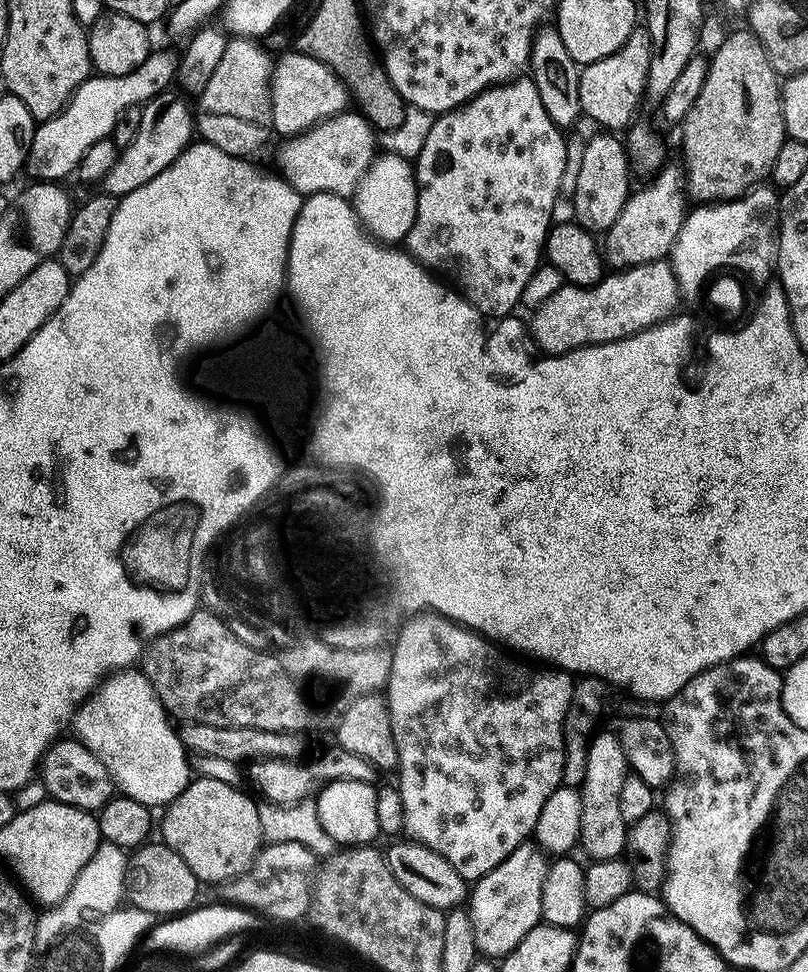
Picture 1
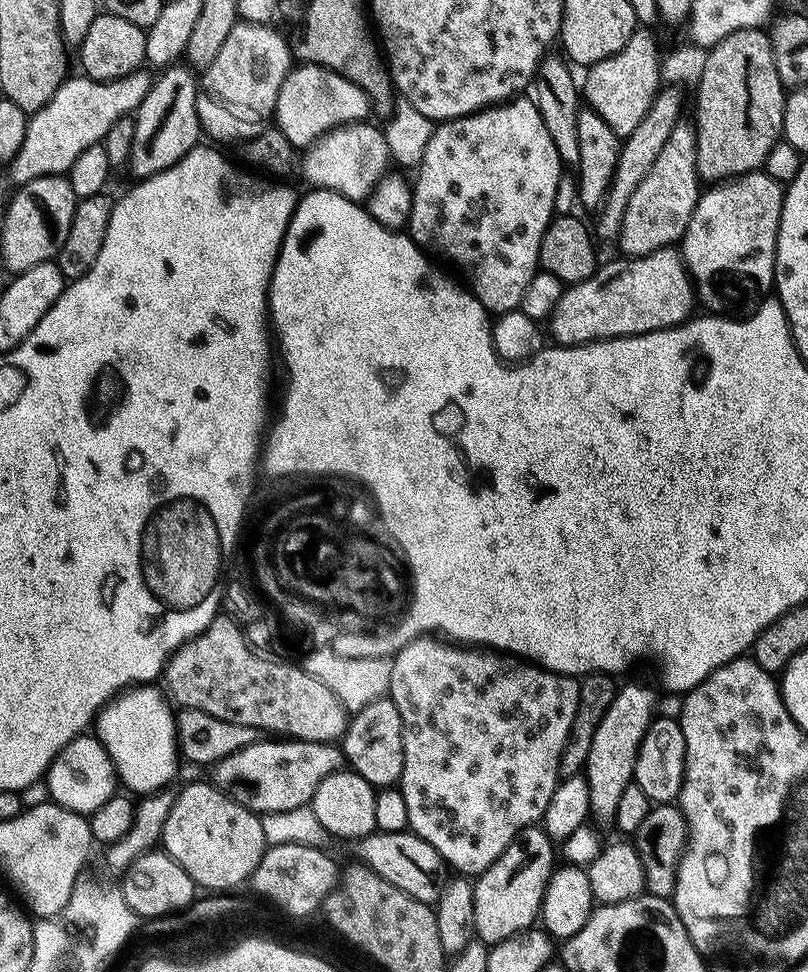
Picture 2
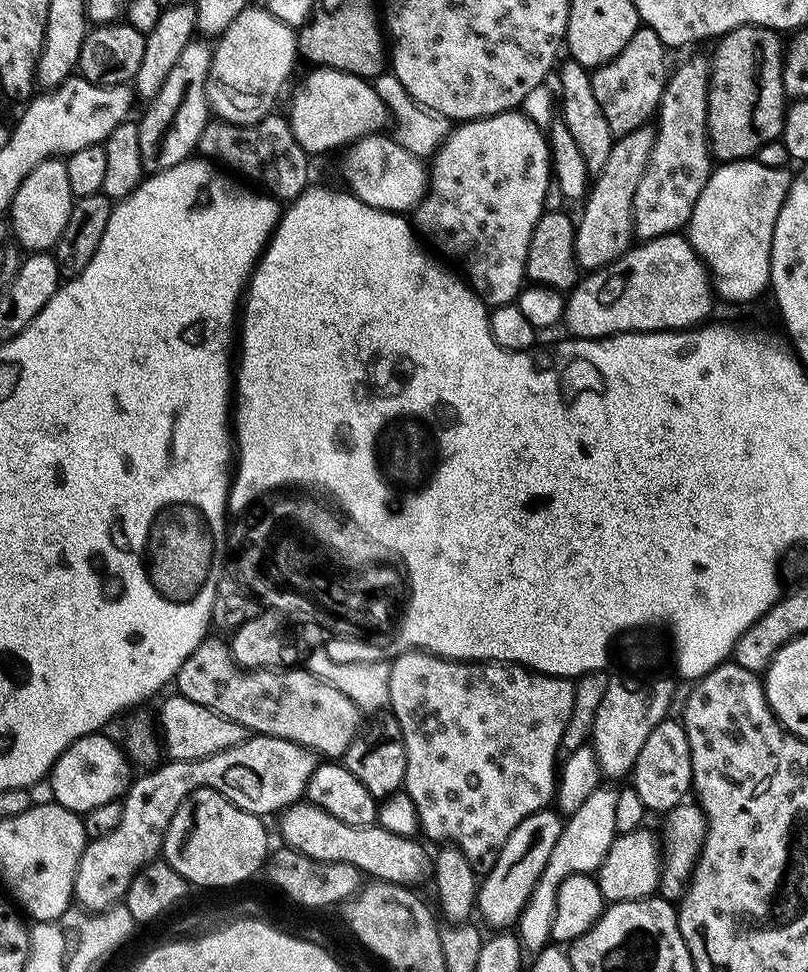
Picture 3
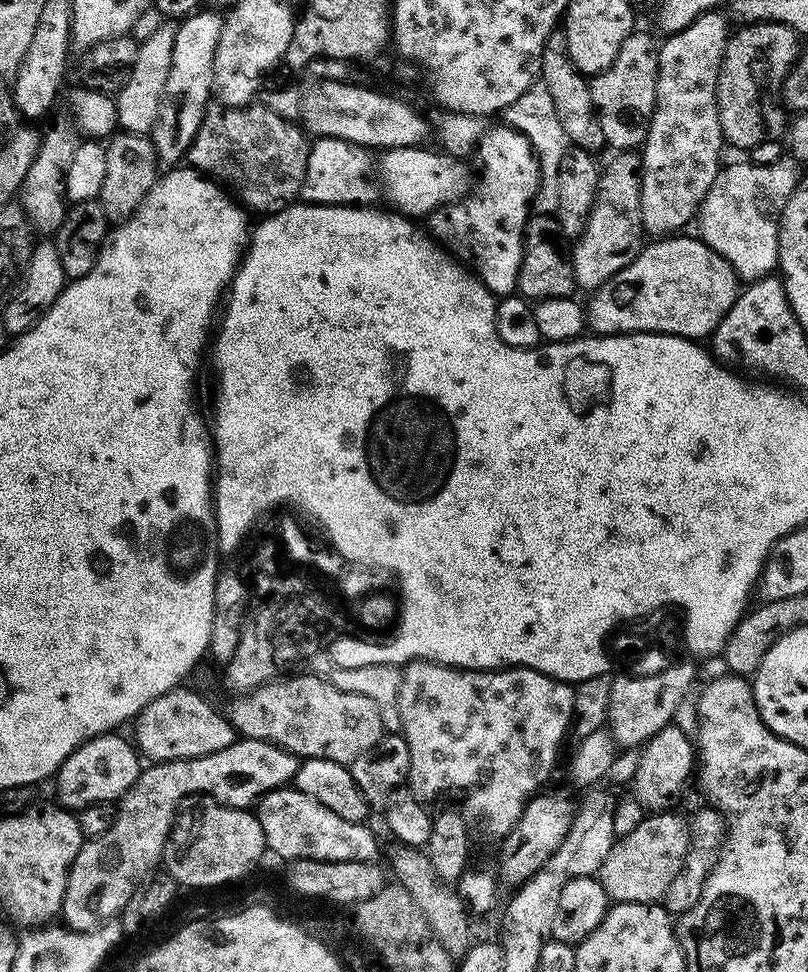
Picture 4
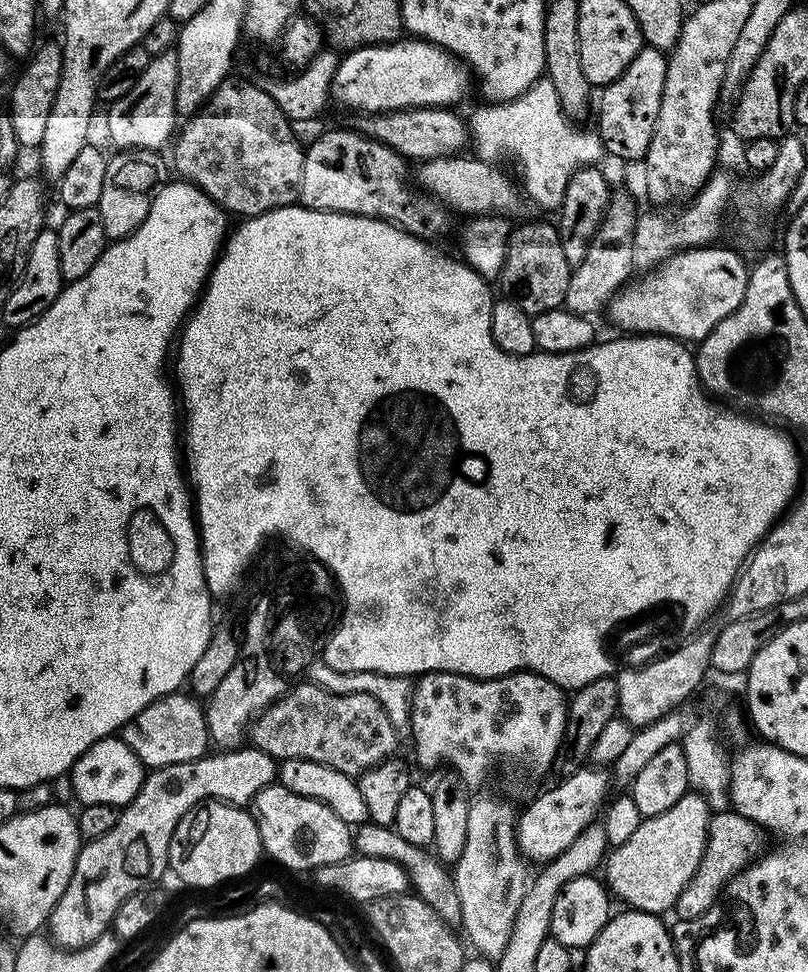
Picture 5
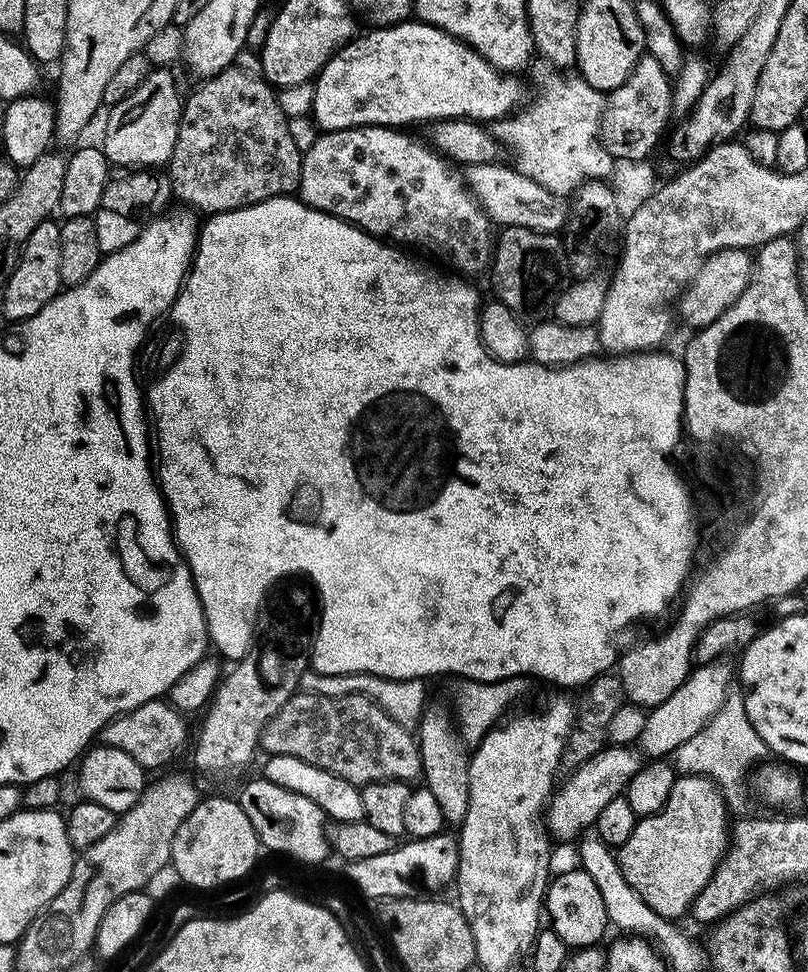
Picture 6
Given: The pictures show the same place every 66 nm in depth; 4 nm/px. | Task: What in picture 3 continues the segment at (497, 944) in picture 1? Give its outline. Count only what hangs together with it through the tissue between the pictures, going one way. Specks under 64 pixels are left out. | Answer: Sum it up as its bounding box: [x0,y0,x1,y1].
[476,810,564,930]

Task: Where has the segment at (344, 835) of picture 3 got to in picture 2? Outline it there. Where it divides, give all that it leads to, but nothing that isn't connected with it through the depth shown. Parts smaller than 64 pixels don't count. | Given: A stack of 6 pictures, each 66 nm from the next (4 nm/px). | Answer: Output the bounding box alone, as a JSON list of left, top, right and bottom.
[359,830,446,906]

